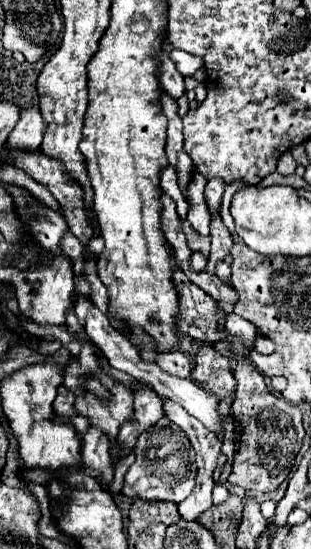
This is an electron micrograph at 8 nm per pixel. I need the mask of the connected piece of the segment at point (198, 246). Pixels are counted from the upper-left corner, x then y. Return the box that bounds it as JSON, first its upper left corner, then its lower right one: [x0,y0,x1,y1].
[182,220,210,256]

